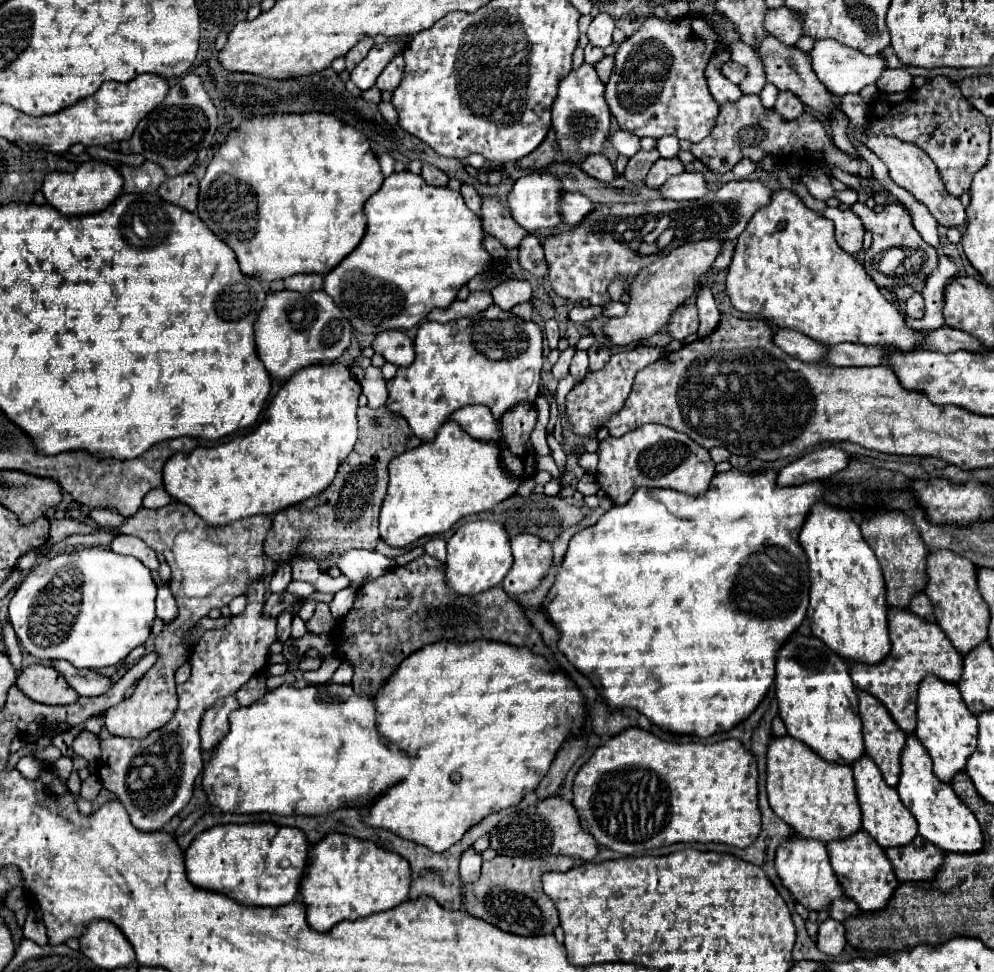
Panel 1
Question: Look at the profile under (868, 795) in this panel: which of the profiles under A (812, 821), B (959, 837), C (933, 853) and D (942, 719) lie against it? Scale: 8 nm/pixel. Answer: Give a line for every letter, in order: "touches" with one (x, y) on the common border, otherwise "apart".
A: touches (856, 795)
B: touches (907, 809)
C: touches (901, 845)
D: apart

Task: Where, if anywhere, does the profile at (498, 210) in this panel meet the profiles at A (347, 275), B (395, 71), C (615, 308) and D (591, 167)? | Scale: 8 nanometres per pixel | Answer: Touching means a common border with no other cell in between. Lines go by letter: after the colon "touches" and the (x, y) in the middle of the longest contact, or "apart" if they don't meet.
A: touches (482, 224)
B: apart
C: apart
D: apart

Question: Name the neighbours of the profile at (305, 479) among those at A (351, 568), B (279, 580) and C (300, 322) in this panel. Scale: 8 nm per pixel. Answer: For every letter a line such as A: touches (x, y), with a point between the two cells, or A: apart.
A: apart
B: apart
C: touches (309, 365)

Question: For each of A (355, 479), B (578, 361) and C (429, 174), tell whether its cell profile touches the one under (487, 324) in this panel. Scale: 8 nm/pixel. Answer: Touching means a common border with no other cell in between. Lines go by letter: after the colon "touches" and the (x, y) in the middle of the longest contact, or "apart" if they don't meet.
A: touches (407, 422)
B: apart
C: apart

